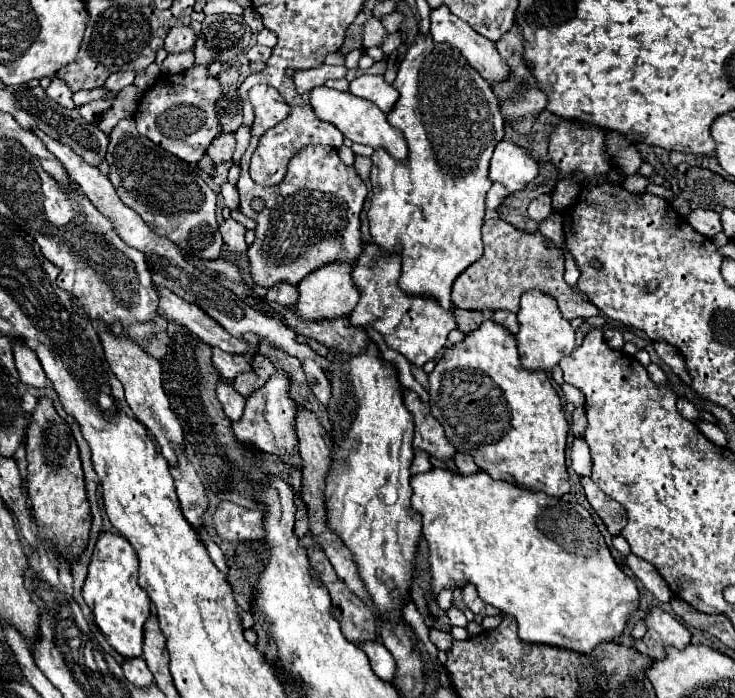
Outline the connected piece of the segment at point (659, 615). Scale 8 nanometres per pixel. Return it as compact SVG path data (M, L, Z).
M657 606L651 608L645 622L647 622L647 634L639 642L635 642L635 648L641 654L659 660L665 658L667 646L683 650L691 644L691 632L687 630L687 626Z

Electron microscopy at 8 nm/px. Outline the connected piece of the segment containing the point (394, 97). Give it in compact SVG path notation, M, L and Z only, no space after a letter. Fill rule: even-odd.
M359 76L349 84L349 92L375 102L385 114L389 114L399 100L399 92L391 84L387 84L383 76Z

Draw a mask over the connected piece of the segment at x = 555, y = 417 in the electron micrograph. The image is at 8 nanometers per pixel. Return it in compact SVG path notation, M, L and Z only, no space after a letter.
M485 320L477 330L465 334L459 344L445 348L435 370L429 374L429 396L431 414L443 426L447 440L457 452L471 454L475 464L489 472L491 478L539 490L549 496L563 496L569 492L565 455L569 423L564 407L551 386L547 372L523 370L517 354L517 340L511 332L505 332L501 324Z

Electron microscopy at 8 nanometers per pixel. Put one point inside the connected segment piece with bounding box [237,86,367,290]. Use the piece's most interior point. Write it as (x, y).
(311, 219)

